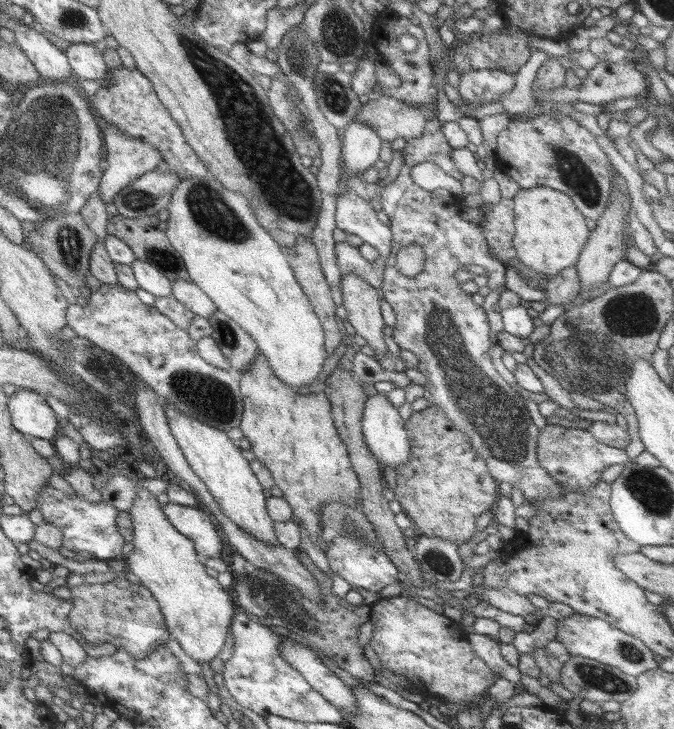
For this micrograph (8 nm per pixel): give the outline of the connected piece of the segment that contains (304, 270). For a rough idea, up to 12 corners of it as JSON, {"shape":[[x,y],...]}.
{"shape":[[300,237],[288,264],[326,332],[328,356],[340,346],[337,305],[317,248]]}

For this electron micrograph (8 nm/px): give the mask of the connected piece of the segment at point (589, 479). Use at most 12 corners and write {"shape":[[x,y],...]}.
{"shape":[[546,425],[540,466],[560,485],[585,493],[624,449],[588,429]]}

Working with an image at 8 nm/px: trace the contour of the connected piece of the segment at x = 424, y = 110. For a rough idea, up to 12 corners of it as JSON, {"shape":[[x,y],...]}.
{"shape":[[384,96],[355,120],[383,142],[420,137],[437,104],[416,108]]}

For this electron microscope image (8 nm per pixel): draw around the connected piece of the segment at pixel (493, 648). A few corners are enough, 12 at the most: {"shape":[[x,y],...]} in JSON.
{"shape":[[469,634],[472,652],[494,673],[521,685],[520,670],[501,656],[497,638]]}

